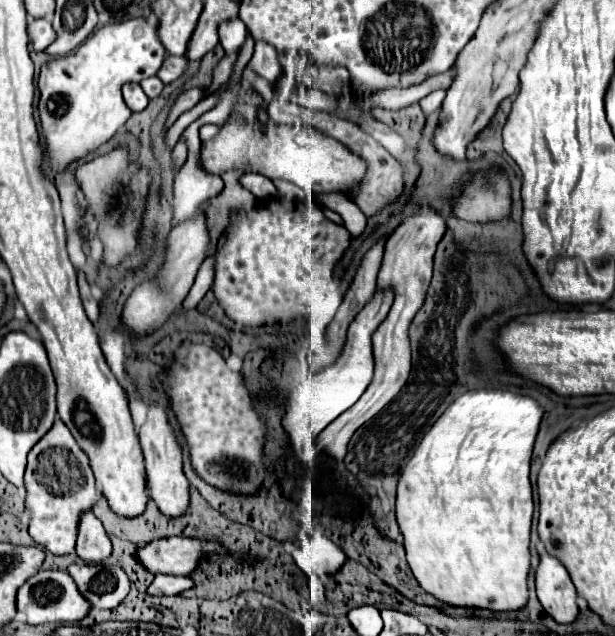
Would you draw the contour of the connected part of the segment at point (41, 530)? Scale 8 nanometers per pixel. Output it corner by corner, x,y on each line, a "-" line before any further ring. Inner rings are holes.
56,419
52,429
30,449
28,453
28,467
26,467
26,507
32,511
32,521
30,521
30,535
32,539
46,551
54,555
66,555
74,553
74,543
76,543
76,531
78,531
78,519
82,511
90,509
96,497
96,485
94,485
94,475
90,471
86,455
82,455
82,449
76,445
72,433
68,427
-
48,449
60,449
60,457
40,457

